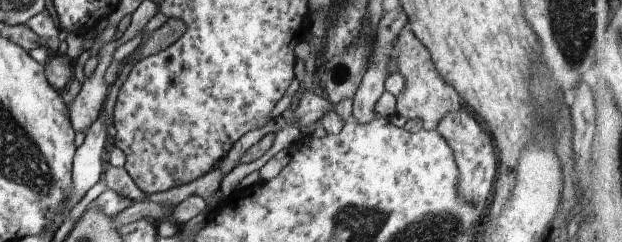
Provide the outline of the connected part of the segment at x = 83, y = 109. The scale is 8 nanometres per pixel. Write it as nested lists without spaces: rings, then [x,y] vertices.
[[[112,40],[108,44],[104,44],[100,48],[98,58],[100,58],[98,66],[94,72],[90,74],[92,78],[84,82],[80,92],[72,100],[66,100],[66,106],[69,102],[70,120],[76,132],[86,132],[87,128],[100,116],[100,112],[104,109],[106,94],[108,94],[107,85],[104,83],[104,72],[108,70],[108,66],[112,62],[112,54],[114,50],[121,45],[118,40]]]

